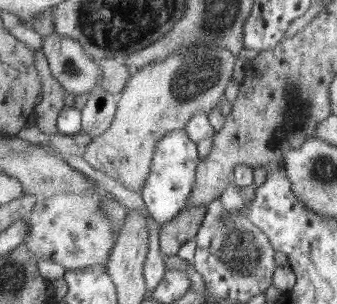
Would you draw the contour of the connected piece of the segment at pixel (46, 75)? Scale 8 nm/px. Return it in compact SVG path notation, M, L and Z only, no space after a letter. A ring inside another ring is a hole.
M41 48L34 50L34 67L38 70L38 76L42 80L42 94L39 102L34 106L36 122L54 124L55 126L57 125L58 115L64 108L63 98L65 92L51 75L47 59Z

